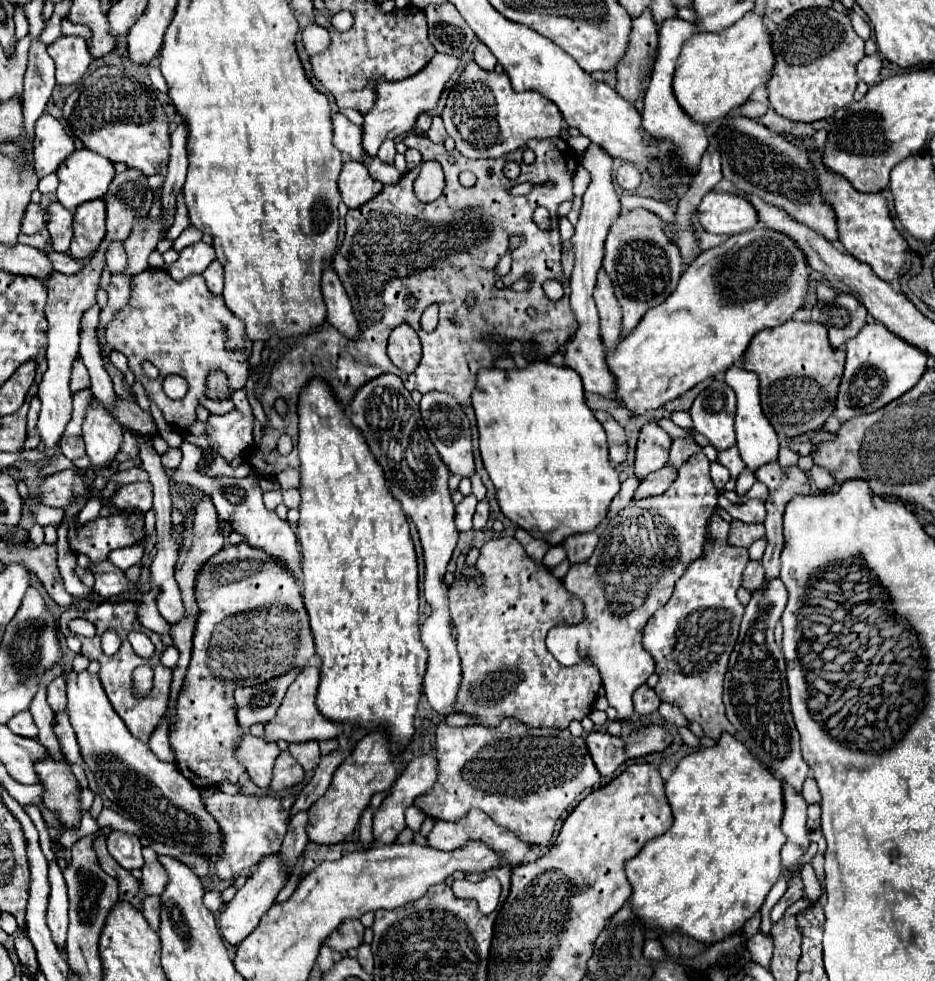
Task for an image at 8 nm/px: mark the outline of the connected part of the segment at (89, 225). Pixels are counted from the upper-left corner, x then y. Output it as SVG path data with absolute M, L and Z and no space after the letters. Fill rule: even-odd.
M88 201L86 205L80 205L74 213L74 239L72 239L72 247L70 253L76 259L88 259L96 253L96 249L100 247L104 235L106 235L106 227L104 227L104 219L106 219L106 207L104 201Z

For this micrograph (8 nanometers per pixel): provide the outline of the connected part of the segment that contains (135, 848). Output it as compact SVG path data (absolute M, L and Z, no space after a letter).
M112 831L108 835L108 841L106 843L108 843L108 853L124 869L132 871L132 869L140 869L144 865L142 851L140 851L142 845L140 845L140 839L136 835L122 833L122 831Z

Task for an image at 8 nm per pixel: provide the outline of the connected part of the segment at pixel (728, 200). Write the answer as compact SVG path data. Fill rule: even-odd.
M726 191L706 193L696 213L704 231L714 235L730 237L752 229L758 223L758 215L754 209L750 209L750 203L744 201L744 197Z

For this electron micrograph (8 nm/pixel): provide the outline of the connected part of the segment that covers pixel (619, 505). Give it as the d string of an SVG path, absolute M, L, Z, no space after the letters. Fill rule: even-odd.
M632 475L632 477L628 477L624 483L622 483L622 489L618 491L618 495L614 497L614 501L612 501L612 505L610 505L610 511L608 511L608 519L612 519L618 511L622 511L628 503L630 503L630 499L634 497L634 491L638 489L638 485L640 485L640 477L636 477L636 475Z

